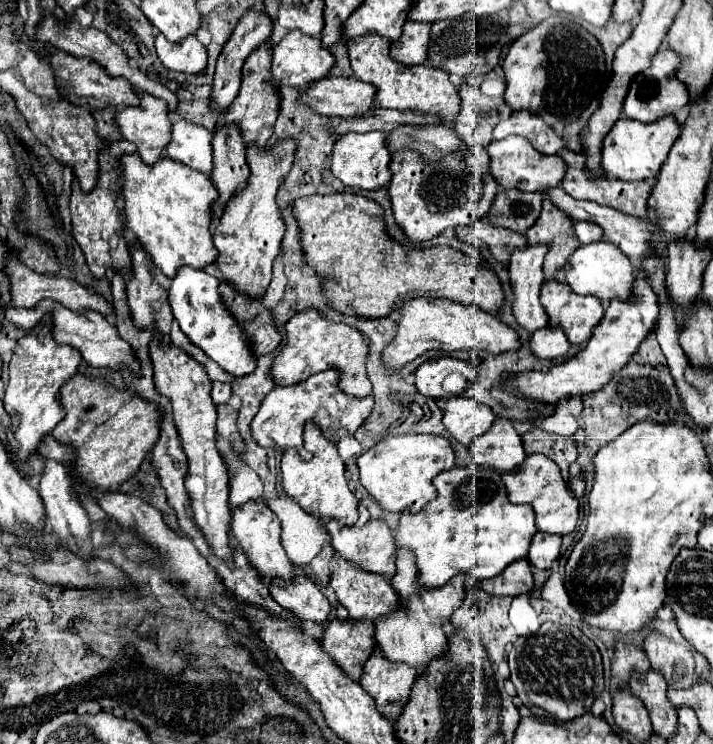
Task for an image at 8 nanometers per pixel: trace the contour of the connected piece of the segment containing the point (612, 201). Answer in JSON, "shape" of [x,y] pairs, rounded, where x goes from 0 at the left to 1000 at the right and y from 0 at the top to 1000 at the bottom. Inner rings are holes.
{"shape":[[[812,204],[806,207],[806,218],[795,223],[795,234],[787,245],[787,250],[792,253],[792,258],[809,269],[829,269],[837,272],[843,277],[854,277],[863,282],[871,282],[874,288],[882,290],[893,290],[899,296],[907,296],[907,266],[913,261],[913,247],[907,242],[899,245],[874,245],[874,242],[854,242],[849,237],[849,231],[843,231],[837,239],[829,237],[829,231],[820,223],[820,207]]]}

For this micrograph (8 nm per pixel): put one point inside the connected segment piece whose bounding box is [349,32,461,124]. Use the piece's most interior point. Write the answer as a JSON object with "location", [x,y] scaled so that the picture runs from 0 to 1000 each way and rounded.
{"location":[592,117]}

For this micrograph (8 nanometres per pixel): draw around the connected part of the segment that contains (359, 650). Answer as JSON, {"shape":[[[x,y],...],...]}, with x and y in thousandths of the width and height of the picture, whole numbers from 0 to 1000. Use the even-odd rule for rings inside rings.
{"shape":[[[464,833],[456,844],[453,874],[467,882],[478,901],[484,901],[498,917],[506,914],[509,892],[523,876],[523,836],[518,833]]]}

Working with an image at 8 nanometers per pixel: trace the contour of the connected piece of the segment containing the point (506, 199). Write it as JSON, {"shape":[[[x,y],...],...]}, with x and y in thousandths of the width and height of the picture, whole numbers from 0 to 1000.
{"shape":[[[705,255],[697,261],[689,285],[683,290],[694,304],[708,304],[722,312],[736,312],[756,293],[762,261],[756,258],[731,258],[731,255]]]}

